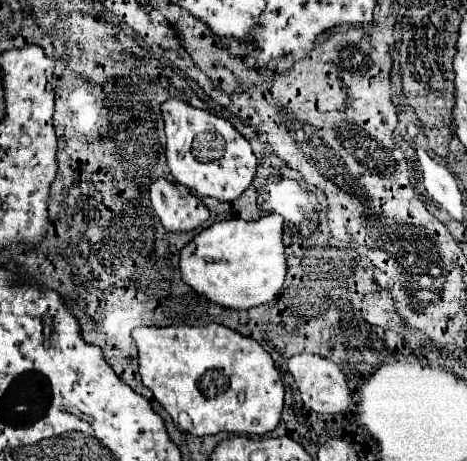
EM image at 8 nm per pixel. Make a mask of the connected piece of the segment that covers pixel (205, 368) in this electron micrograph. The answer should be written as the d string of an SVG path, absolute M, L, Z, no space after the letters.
M222 324L136 328L132 332L132 338L136 340L140 352L138 372L144 386L152 390L154 398L174 420L178 420L180 410L188 412L194 422L190 434L214 436L218 432L240 432L264 436L278 426L284 406L284 386L270 354L256 340L242 336Z

